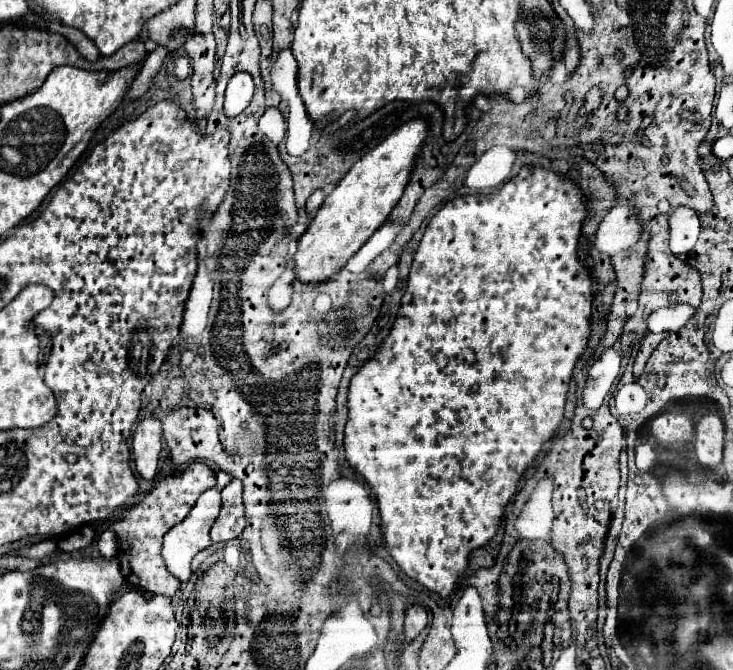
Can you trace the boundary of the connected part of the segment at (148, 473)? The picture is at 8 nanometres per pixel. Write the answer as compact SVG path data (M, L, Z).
M147 413L133 435L133 455L135 455L135 467L143 479L153 479L157 473L157 461L161 451L161 435L163 435L163 423Z

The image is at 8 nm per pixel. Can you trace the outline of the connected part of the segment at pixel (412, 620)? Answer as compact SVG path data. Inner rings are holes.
M419 605L407 607L407 613L405 613L405 641L419 635L425 629L425 625L427 625L427 611Z

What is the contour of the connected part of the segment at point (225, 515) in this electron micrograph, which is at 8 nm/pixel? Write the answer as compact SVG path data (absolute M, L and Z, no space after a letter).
M231 481L221 491L221 513L211 527L211 537L219 541L229 541L241 535L245 527L245 513L243 513L243 499L241 499L241 481Z

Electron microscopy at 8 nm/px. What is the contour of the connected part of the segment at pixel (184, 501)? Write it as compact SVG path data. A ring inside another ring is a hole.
M201 461L191 463L181 473L181 477L167 477L159 481L155 489L149 495L145 495L143 501L139 501L135 507L131 507L113 523L109 523L109 529L113 529L113 533L117 535L117 543L119 543L117 559L121 563L121 573L131 585L141 587L151 593L161 593L167 597L173 597L177 593L179 583L177 579L173 579L173 575L165 571L165 565L161 559L163 535L171 527L181 523L189 515L197 497L205 493L207 489L211 489L213 485L215 485L215 473L211 471L211 467L207 467ZM127 565L129 565L129 577L127 577Z

